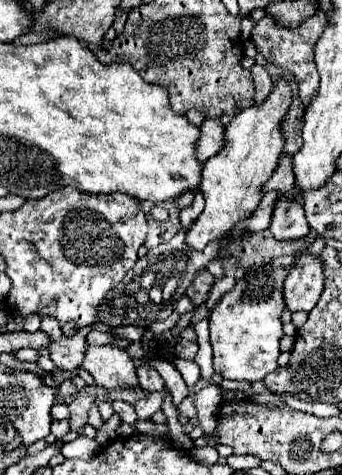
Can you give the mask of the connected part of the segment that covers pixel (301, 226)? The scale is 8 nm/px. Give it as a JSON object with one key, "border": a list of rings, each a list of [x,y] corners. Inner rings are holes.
{"border":[[[282,194],[272,212],[272,224],[270,232],[276,240],[290,240],[290,238],[304,238],[310,232],[310,226],[306,222],[304,206],[294,198]]]}

